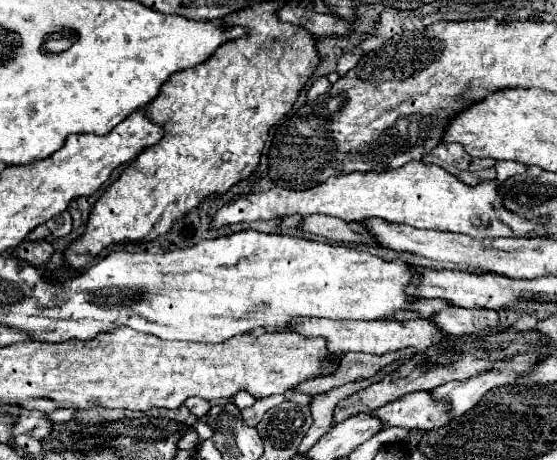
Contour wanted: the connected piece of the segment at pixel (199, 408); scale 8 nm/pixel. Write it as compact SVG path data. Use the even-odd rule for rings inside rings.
M190 397L188 401L184 401L184 405L186 405L186 407L190 409L190 413L194 413L198 419L204 417L204 415L208 413L208 409L210 409L210 403L204 401L204 399L200 399L200 397Z

